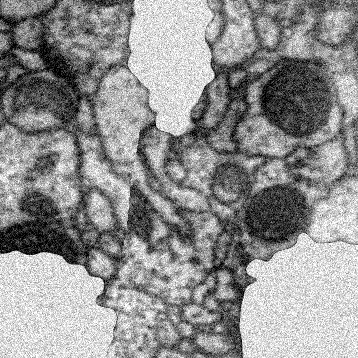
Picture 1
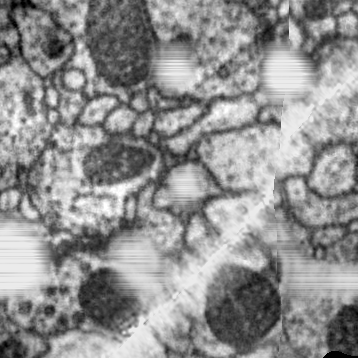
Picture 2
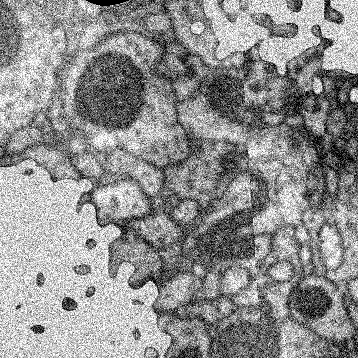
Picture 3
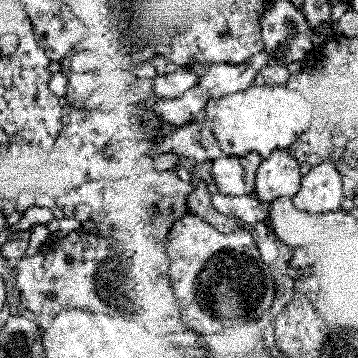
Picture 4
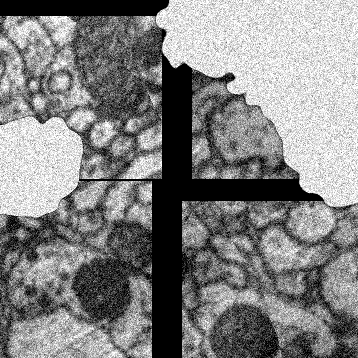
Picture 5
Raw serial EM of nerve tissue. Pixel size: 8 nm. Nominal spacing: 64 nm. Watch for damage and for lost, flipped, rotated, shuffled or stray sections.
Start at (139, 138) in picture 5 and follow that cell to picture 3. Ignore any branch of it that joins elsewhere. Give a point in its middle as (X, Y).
(179, 289)

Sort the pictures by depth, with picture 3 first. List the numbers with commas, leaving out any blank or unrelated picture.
3, 2, 4, 1, 5

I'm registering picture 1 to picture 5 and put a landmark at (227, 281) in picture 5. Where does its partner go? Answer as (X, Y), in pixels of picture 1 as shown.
(244, 119)

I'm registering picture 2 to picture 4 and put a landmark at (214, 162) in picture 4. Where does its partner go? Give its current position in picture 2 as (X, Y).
(208, 202)

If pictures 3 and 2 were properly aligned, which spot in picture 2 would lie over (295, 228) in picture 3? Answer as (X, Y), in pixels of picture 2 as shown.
(62, 123)

